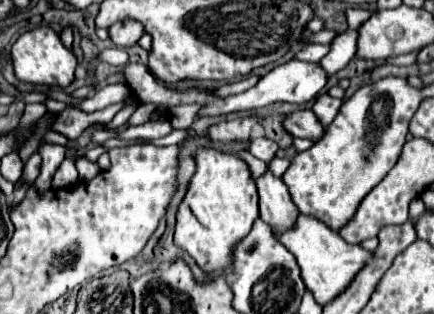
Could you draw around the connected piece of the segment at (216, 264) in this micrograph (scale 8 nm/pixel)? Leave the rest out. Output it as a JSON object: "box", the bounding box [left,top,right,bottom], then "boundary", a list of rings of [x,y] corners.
{"box":[174,148,258,272],"boundary":[[[200,148],[194,152],[196,172],[190,178],[188,192],[184,200],[178,206],[176,216],[176,234],[174,242],[176,246],[184,248],[204,272],[218,272],[224,270],[230,264],[230,246],[238,242],[238,238],[246,236],[250,232],[250,226],[258,218],[258,194],[256,194],[256,182],[250,174],[250,168],[244,160],[240,160],[236,154],[228,154],[214,148]]]}

